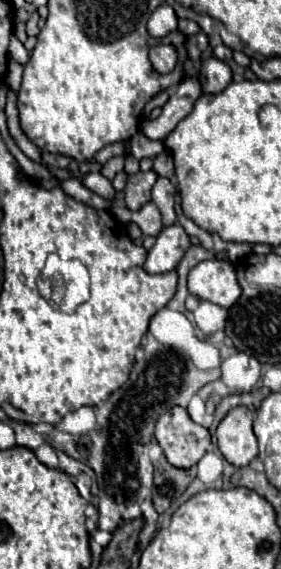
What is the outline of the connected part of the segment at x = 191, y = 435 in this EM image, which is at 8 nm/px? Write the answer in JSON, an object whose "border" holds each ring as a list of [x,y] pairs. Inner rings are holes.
{"border":[[[174,406],[158,418],[154,436],[164,450],[166,460],[176,468],[198,464],[210,446],[210,432],[196,424],[182,406]]]}

